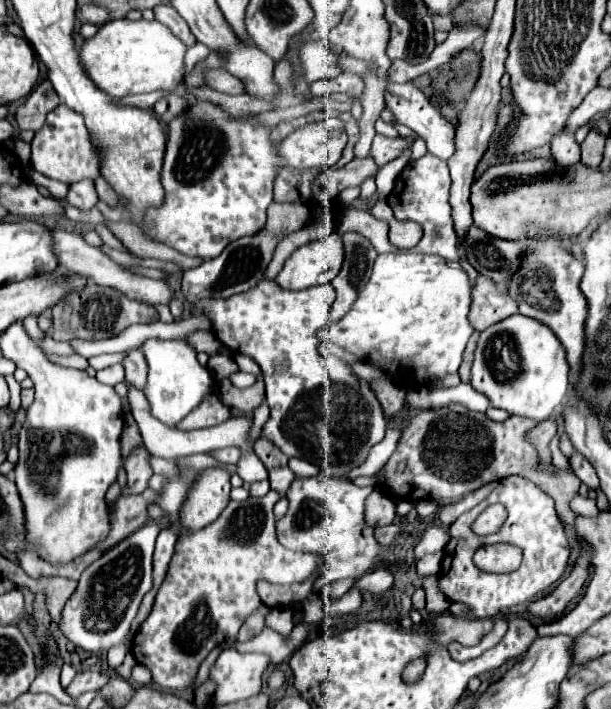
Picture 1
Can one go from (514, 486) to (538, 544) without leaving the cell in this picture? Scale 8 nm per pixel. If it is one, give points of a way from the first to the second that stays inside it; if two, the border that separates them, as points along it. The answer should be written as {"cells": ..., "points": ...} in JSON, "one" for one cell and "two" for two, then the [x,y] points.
{"cells":"one","points":[[527,515]]}

